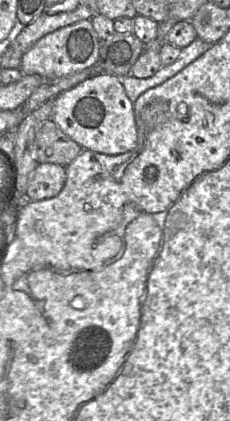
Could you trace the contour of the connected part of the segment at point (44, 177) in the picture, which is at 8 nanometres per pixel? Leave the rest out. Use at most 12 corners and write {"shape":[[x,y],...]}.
{"shape":[[39,163],[25,201],[57,196],[66,167]]}

